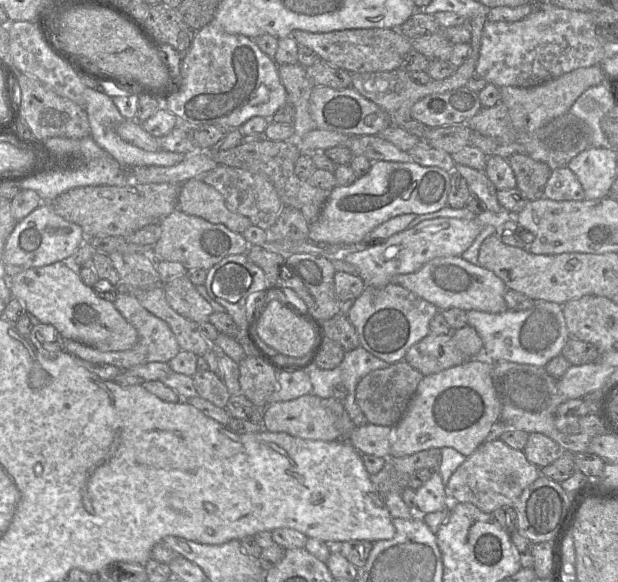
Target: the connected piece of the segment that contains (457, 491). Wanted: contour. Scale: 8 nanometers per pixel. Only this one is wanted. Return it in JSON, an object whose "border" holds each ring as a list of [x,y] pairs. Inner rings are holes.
{"border":[[[499,437],[484,441],[451,475],[446,491],[450,502],[466,502],[486,513],[502,506],[514,506],[522,491],[540,476],[540,468],[531,464],[522,450],[505,444]]]}

